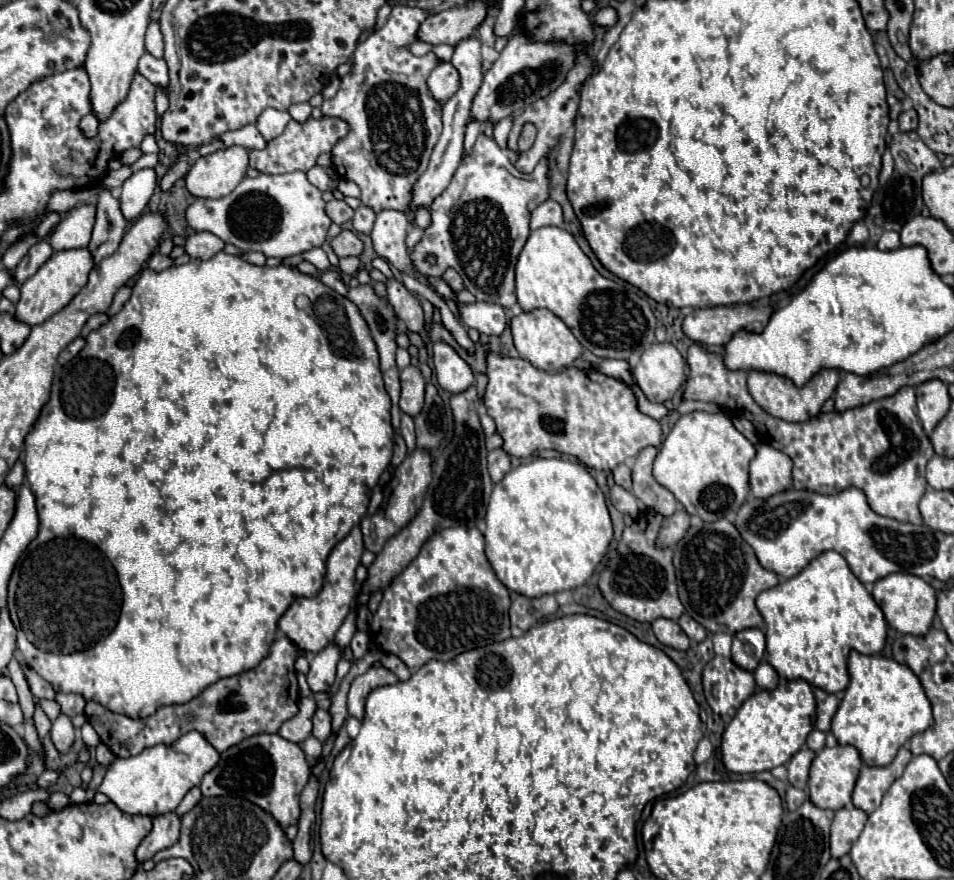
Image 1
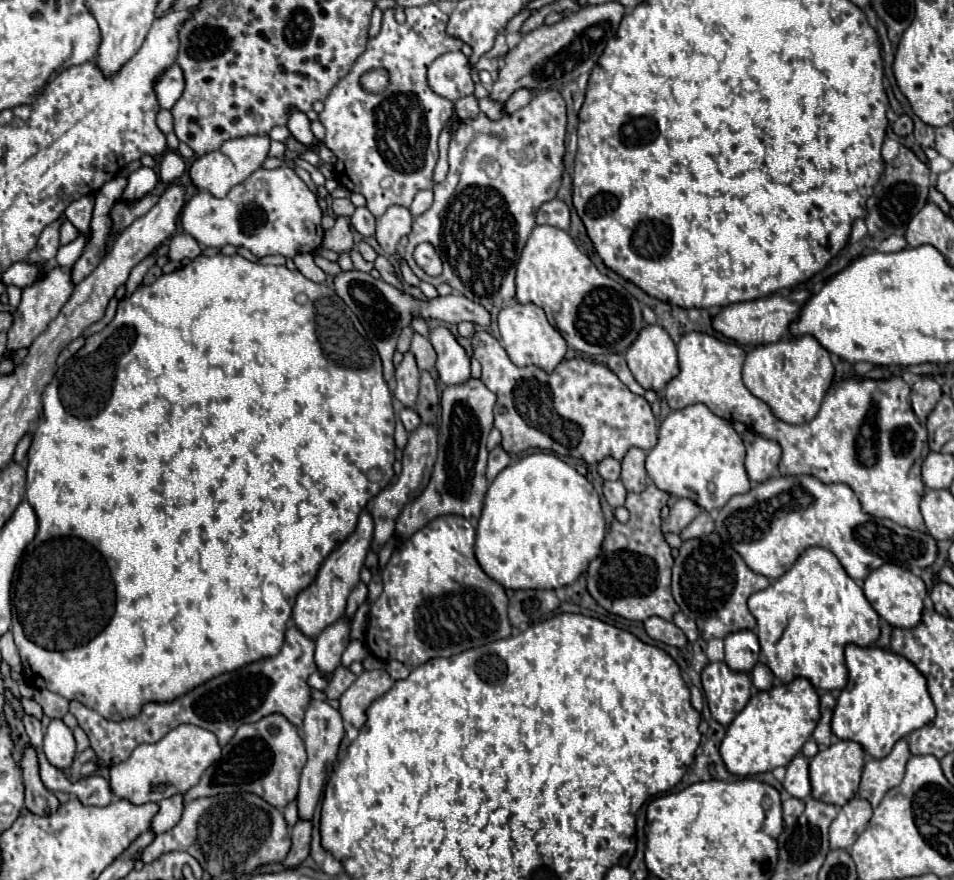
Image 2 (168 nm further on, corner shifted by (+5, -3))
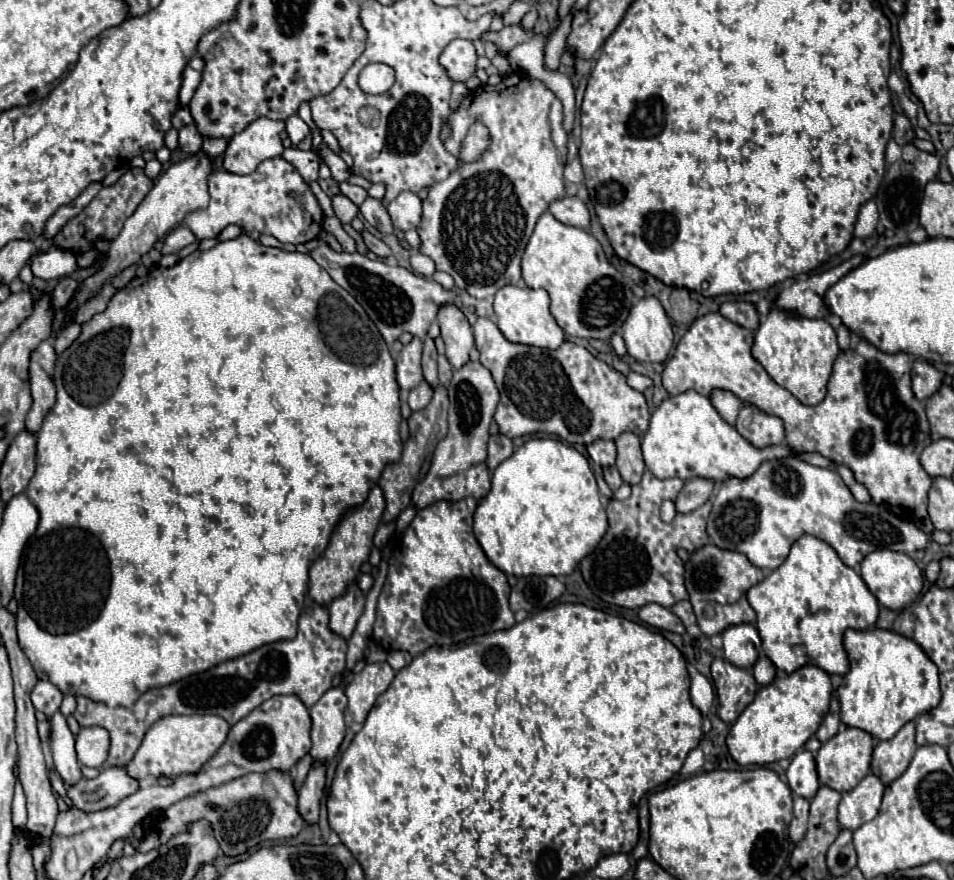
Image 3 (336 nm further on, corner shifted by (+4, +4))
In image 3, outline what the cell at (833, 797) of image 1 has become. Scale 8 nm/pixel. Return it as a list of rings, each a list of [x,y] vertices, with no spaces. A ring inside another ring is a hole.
[[[842,728],[834,738],[822,744],[822,748],[816,754],[816,768],[820,782],[838,792],[852,790],[864,776],[870,774],[872,750],[874,750],[874,738],[868,732],[860,728]]]

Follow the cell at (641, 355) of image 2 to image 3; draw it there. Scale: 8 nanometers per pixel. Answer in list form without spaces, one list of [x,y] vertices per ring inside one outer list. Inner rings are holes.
[[[654,296],[640,298],[622,324],[622,338],[632,358],[640,362],[664,362],[674,346],[670,318]]]

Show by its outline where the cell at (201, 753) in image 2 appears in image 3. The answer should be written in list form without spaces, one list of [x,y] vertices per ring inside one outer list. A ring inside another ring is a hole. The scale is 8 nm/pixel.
[[[192,714],[192,716],[164,716],[158,720],[148,734],[144,736],[142,746],[138,748],[134,760],[126,766],[130,776],[136,780],[142,780],[146,776],[180,776],[180,774],[190,774],[198,772],[210,756],[224,744],[228,736],[230,724],[216,714]]]

